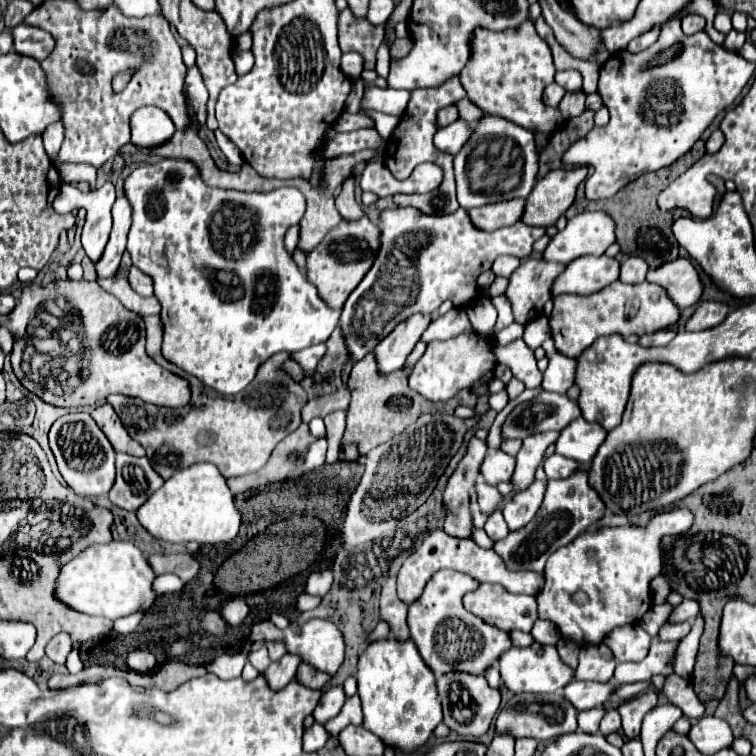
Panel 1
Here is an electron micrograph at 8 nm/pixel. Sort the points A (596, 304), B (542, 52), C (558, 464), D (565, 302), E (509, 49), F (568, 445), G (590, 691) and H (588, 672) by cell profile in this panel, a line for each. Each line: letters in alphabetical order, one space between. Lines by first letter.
A D
B E
C
F
G
H

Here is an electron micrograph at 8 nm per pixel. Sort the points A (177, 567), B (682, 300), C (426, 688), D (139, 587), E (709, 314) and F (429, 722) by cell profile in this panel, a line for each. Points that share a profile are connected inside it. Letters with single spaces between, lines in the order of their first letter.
A
B
C F
D
E

